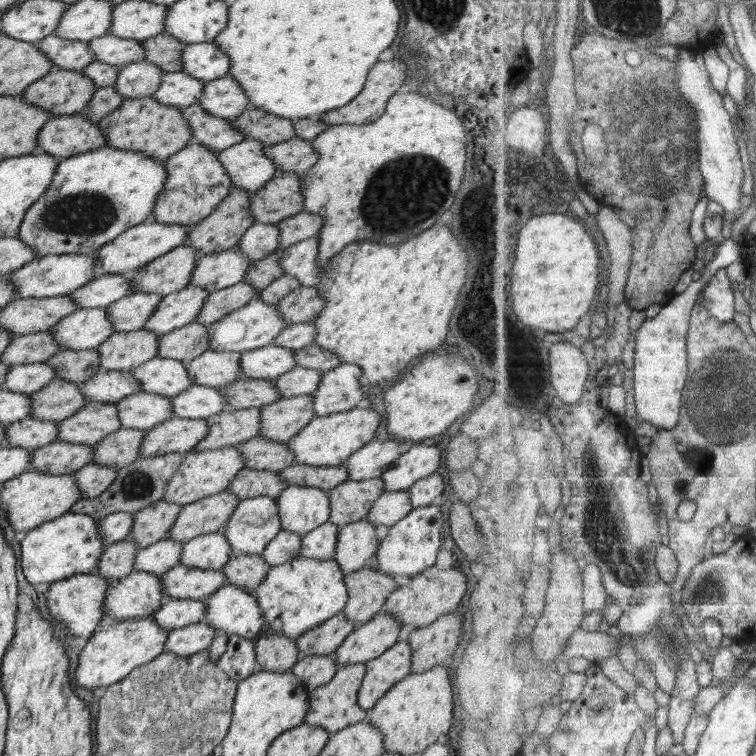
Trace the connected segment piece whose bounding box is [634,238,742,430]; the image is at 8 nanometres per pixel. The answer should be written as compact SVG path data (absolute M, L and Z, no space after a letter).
M732 238L719 245L714 259L702 270L701 279L694 281L682 294L677 294L666 304L660 316L641 320L637 329L636 365L634 367L634 388L639 416L662 429L675 429L681 424L685 405L686 384L691 375L692 356L689 350L689 337L693 326L694 309L703 300L704 290L713 281L721 268L726 268L741 255L739 242Z

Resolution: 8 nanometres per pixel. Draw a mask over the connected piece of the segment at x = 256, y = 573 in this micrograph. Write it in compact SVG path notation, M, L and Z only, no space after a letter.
M258 554L233 556L221 568L221 571L225 572L227 584L235 584L252 594L260 586L269 570L269 564L262 555Z

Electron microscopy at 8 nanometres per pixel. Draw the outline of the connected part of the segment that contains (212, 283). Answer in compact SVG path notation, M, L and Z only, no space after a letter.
M236 247L220 253L200 255L195 262L189 284L211 293L238 284L246 276L250 264L252 262Z

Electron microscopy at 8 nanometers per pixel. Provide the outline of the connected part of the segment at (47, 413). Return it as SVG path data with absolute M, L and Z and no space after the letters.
M58 378L52 379L44 388L31 393L30 397L29 416L58 423L76 414L76 411L88 402L78 383Z

